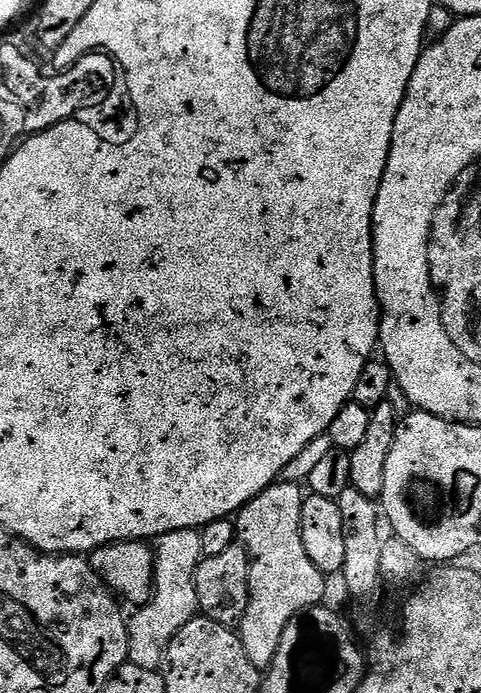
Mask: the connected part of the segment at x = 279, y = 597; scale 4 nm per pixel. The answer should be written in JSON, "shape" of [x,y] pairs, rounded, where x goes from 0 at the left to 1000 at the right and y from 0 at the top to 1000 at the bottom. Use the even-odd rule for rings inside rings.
{"shape":[[[576,696],[545,707],[486,746],[497,784],[516,795],[516,867],[495,896],[495,916],[511,938],[511,949],[536,967],[555,965],[578,935],[586,909],[611,890],[663,873],[674,860],[676,827],[644,811],[644,799],[636,799],[636,788],[628,788],[628,730],[634,711],[624,710],[626,700],[615,696]]]}

